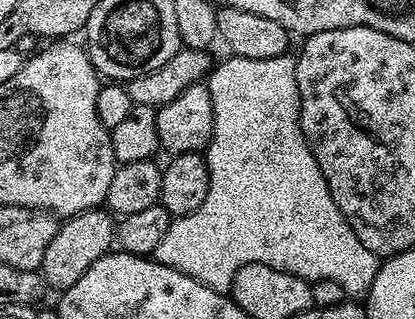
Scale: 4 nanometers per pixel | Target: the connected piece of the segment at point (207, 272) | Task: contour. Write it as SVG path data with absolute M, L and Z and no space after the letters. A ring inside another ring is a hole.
M289 54L275 58L230 55L228 59L207 76L211 106L215 106L215 130L203 153L209 171L207 198L199 210L178 216L170 223L155 258L217 292L228 293L235 274L243 266L262 264L310 282L339 282L349 298L368 296L379 258L347 226L347 218L335 206L335 198L327 190L327 178L323 178L323 170L319 170L319 162L315 162L315 154L303 134L296 59Z

